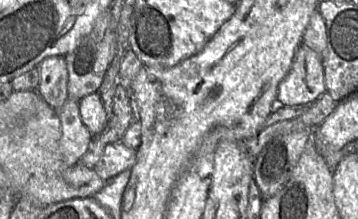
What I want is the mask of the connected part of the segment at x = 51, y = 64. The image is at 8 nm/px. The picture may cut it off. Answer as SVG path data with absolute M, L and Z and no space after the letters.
M50 56L39 65L40 82L37 93L54 110L58 111L68 98L68 71L63 56Z

